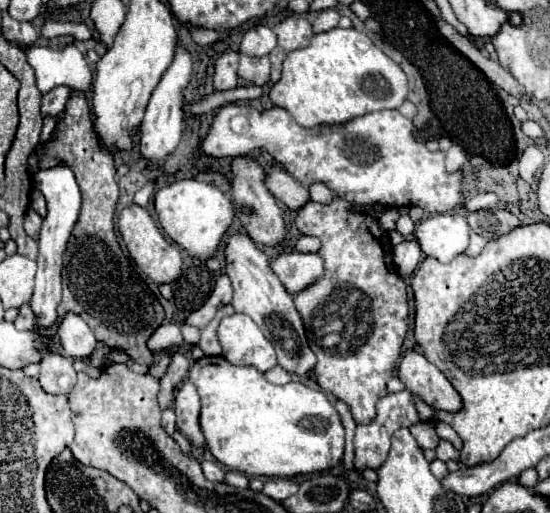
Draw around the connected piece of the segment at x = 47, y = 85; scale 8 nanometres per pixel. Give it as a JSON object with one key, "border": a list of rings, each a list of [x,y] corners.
{"border":[[[73,44],[59,52],[31,46],[27,50],[27,62],[35,70],[37,88],[41,94],[47,94],[55,86],[71,86],[73,90],[85,92],[93,82],[93,74],[83,54]]]}

